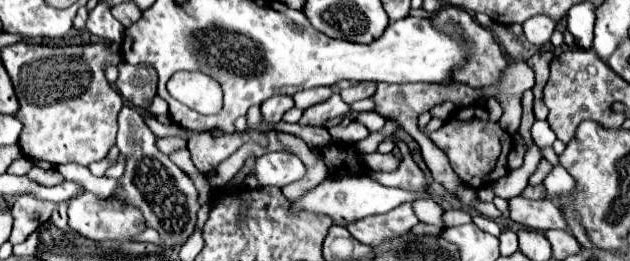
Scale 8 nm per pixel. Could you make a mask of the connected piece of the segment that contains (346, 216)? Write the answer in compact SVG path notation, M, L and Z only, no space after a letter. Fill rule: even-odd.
M345 176L345 178L327 178L317 188L309 190L301 200L293 202L293 212L309 210L317 214L327 214L333 218L333 224L347 226L353 220L361 220L365 216L383 214L397 208L403 202L411 202L415 196L401 188L387 188L369 176Z

